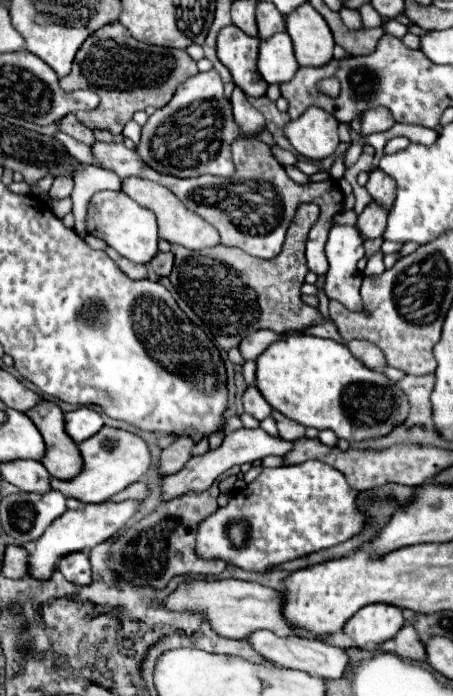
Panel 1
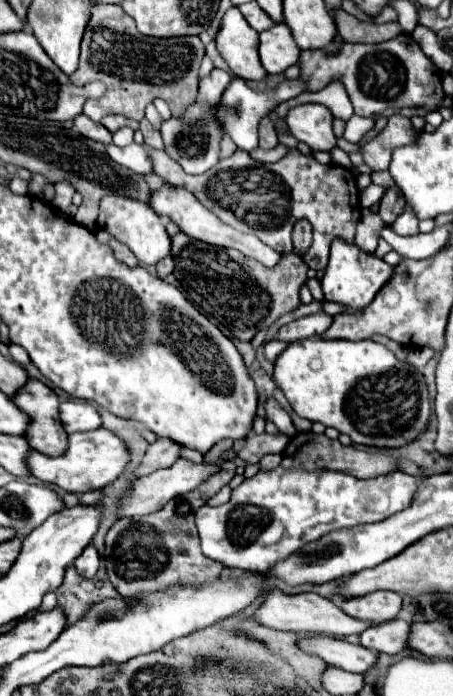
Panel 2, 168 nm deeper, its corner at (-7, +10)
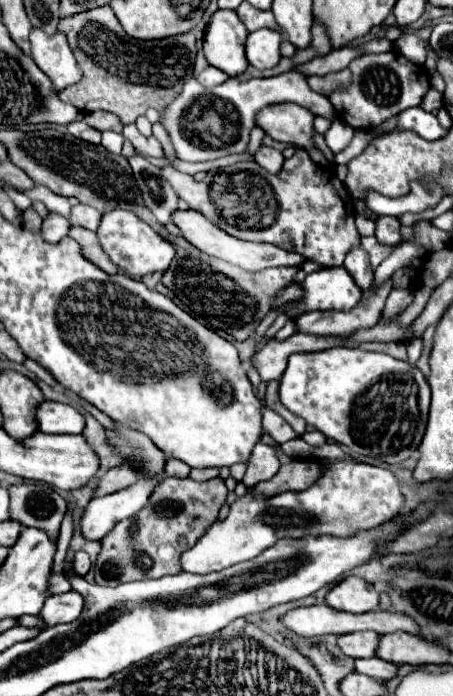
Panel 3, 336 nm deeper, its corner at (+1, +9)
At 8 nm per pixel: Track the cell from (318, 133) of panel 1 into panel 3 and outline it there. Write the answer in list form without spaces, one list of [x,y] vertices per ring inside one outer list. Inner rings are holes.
[[[295,103],[271,105],[259,111],[257,115],[257,125],[263,127],[267,135],[271,135],[277,141],[307,149],[316,164],[326,166],[328,163],[323,153],[313,143],[313,121],[315,115],[311,115],[311,111]]]

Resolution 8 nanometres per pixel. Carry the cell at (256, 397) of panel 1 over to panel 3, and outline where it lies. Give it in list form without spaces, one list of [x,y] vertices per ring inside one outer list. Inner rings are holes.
[[[263,407],[263,431],[269,433],[279,445],[297,437],[291,425],[279,413],[271,411],[269,407]]]

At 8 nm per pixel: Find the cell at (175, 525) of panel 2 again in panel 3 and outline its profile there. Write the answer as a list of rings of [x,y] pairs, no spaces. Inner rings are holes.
[[[165,477],[153,491],[147,507],[131,519],[117,523],[101,541],[101,553],[95,563],[95,581],[103,587],[115,587],[127,581],[159,579],[181,573],[181,555],[191,549],[199,535],[215,521],[225,503],[227,487],[221,477],[209,481],[193,481],[191,477]],[[139,553],[139,567],[135,565]]]

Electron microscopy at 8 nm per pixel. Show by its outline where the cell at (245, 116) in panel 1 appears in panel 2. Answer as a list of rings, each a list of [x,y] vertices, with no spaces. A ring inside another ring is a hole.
[[[265,118],[263,124],[259,124],[259,148],[269,150],[269,148],[275,148],[277,144],[279,144],[279,140],[277,140],[277,132],[275,132],[271,120]]]

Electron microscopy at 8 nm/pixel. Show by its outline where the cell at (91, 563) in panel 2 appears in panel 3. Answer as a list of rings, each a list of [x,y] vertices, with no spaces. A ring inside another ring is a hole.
[[[77,551],[77,553],[75,553],[75,561],[73,561],[73,569],[75,569],[75,573],[83,577],[83,575],[89,571],[89,567],[91,567],[89,555],[87,555],[85,551]]]

